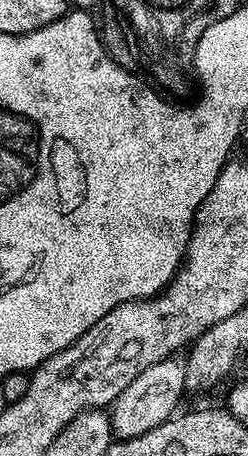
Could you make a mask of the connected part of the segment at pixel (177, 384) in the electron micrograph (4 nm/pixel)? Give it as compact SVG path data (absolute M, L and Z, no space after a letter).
M167 359L160 363L152 363L152 367L140 371L124 391L109 406L108 416L113 436L118 439L139 437L156 427L160 423L169 421L179 412L178 404L182 401L182 395L187 392L185 387L185 367L181 360Z

